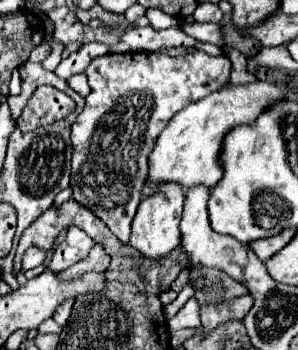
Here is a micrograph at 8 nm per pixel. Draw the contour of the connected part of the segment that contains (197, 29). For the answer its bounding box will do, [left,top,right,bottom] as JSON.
[177,20,223,46]

